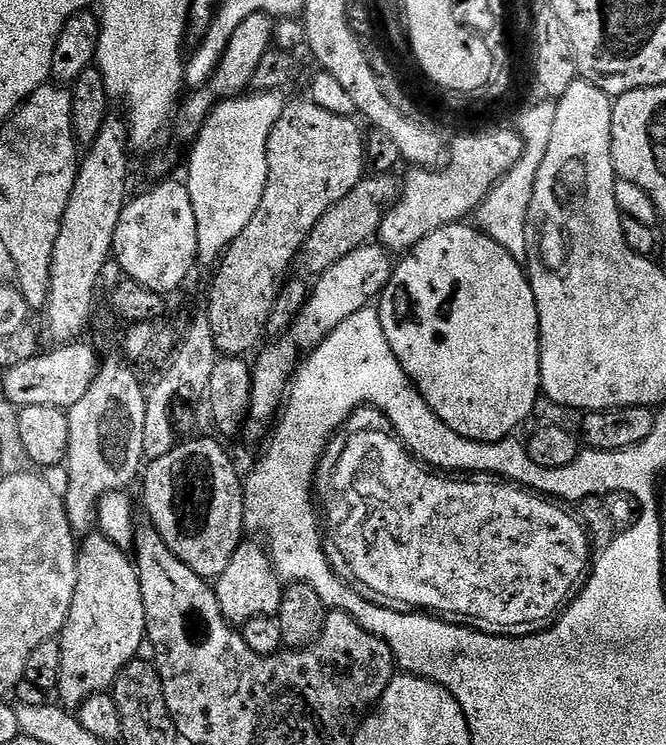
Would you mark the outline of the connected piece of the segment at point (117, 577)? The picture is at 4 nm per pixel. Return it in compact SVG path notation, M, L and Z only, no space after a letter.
M92 530L79 541L76 557L76 585L74 596L70 602L68 617L64 627L58 633L60 642L60 683L58 685L59 699L68 706L79 706L87 696L95 692L111 689L117 674L131 662L137 659L140 643L146 640L146 614L142 606L140 579L131 559L128 560L125 551L106 539L98 530Z

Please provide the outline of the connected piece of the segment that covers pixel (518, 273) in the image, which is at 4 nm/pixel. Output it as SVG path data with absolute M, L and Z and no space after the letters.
M468 222L447 224L444 228L434 230L425 240L417 242L403 257L404 260L392 269L392 276L388 279L388 285L378 297L378 311L382 330L386 334L386 342L390 342L390 350L398 358L402 370L411 380L413 386L420 391L420 396L434 410L434 414L454 434L462 434L462 438L470 438L474 442L493 444L499 440L509 439L512 432L532 411L536 408L536 399L541 399L540 386L540 323L538 322L538 306L534 302L534 290L528 281L528 273L525 265L519 260L510 258L498 242L491 240L479 227Z

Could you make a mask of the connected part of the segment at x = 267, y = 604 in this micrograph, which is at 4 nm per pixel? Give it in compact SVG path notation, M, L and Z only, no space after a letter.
M252 538L245 539L238 545L230 558L230 562L226 562L222 574L217 576L214 581L216 601L221 608L221 614L224 616L225 620L233 626L244 625L248 620L252 620L256 617L275 617L276 611L280 608L281 581L278 579L271 561L268 558L265 545L260 542L255 544L251 539Z

